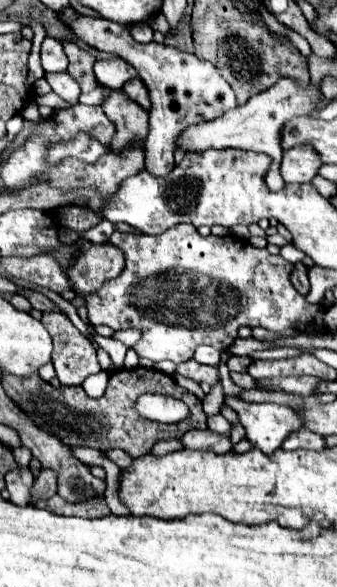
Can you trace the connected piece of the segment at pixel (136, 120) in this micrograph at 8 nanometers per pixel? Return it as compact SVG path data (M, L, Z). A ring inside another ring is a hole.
M108 89L108 99L102 103L104 113L116 125L112 151L118 155L130 143L142 143L148 135L148 111L130 101L124 93Z

